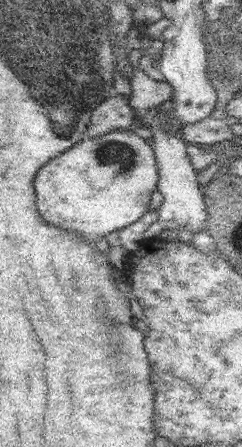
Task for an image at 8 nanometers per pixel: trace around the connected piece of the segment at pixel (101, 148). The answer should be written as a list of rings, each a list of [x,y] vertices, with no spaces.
[[[116,130],[103,136],[88,133],[77,146],[49,162],[37,178],[38,206],[49,224],[94,239],[109,236],[111,232],[139,222],[150,211],[158,188],[160,162],[155,146],[131,130]]]

